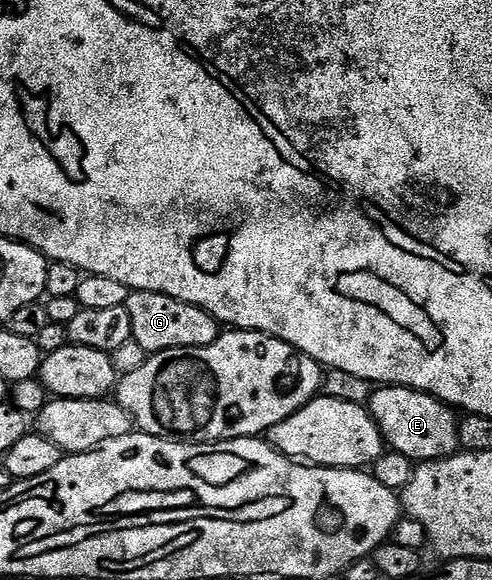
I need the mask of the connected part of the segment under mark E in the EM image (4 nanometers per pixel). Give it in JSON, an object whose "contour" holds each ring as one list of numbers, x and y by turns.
{"contour":[[379,385,372,390,369,410,384,444,390,450,409,457,416,464,444,459,460,450,460,416,456,408,447,406,429,393,412,387]]}

